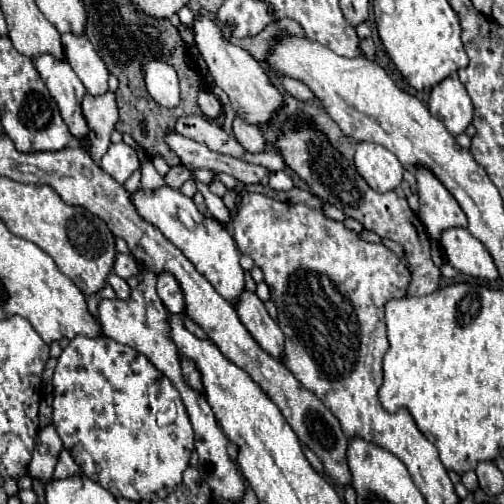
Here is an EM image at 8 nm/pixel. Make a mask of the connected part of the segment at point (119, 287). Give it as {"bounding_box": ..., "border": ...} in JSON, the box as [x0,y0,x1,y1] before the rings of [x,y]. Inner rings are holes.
{"bounding_box":[108,273,130,299],"border":[[[110,273],[110,275],[108,275],[108,285],[114,289],[114,293],[116,293],[118,299],[128,299],[128,295],[130,295],[130,287],[128,287],[126,281],[120,279],[116,273]]]}

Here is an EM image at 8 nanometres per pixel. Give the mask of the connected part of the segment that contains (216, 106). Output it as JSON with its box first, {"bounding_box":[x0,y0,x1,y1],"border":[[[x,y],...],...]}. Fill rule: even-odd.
{"bounding_box":[198,91,222,119],"border":[[[206,91],[206,95],[198,95],[198,105],[200,105],[204,117],[208,117],[208,119],[216,119],[222,115],[222,105],[220,105],[218,97],[208,91]]]}

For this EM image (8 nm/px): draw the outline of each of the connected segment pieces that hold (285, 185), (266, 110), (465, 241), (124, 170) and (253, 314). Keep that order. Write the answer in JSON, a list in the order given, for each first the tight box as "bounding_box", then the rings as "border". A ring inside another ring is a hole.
[{"bounding_box":[268,171,294,191],"border":[[[284,171],[273,172],[268,184],[277,191],[289,191],[294,187],[291,178]]]},{"bounding_box":[192,15,282,125],"border":[[[198,15],[192,21],[192,31],[194,31],[194,45],[200,53],[200,57],[208,65],[212,81],[226,91],[236,115],[240,115],[244,121],[254,123],[254,125],[266,123],[272,117],[272,113],[282,105],[282,95],[274,89],[274,85],[270,83],[266,73],[262,71],[260,63],[242,47],[232,45],[224,37],[222,29],[208,15]]]},{"bounding_box":[440,227,498,282],"border":[[[452,227],[442,231],[440,243],[446,251],[448,263],[464,275],[482,277],[488,282],[498,279],[498,269],[488,253],[488,249],[468,233],[464,227]]]},{"bounding_box":[100,143,138,183],"border":[[[112,143],[106,151],[106,155],[100,161],[102,171],[106,171],[112,179],[116,179],[118,183],[124,183],[138,167],[138,155],[136,151],[126,145],[126,143]]]},{"bounding_box":[234,291,284,359],"border":[[[242,291],[234,303],[234,309],[236,309],[238,317],[242,319],[244,327],[258,341],[258,345],[272,357],[280,359],[284,335],[282,335],[278,323],[274,319],[270,319],[264,303],[256,297],[256,293]]]}]

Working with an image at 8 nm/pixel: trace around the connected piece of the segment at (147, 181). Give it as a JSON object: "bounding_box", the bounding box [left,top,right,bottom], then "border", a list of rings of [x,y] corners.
{"bounding_box":[140,161,164,189],"border":[[[144,161],[140,169],[142,169],[142,187],[156,189],[156,187],[164,185],[164,177],[158,175],[158,171],[154,169],[154,165],[150,161]]]}

